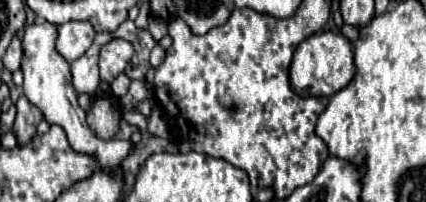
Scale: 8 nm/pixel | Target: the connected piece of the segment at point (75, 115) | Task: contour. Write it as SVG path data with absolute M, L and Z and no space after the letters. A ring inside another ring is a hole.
M45 21L45 23L33 23L33 25L25 27L25 33L23 33L23 59L21 59L21 71L25 75L23 93L33 105L37 105L43 111L43 117L49 123L61 125L65 129L67 139L69 139L71 147L77 153L95 155L99 159L99 165L103 169L111 171L117 163L121 163L129 155L129 151L133 149L133 141L119 141L119 139L101 141L89 129L89 125L85 121L85 111L79 107L75 89L71 87L69 63L55 49L55 39L57 39L57 25L53 25L53 23Z

